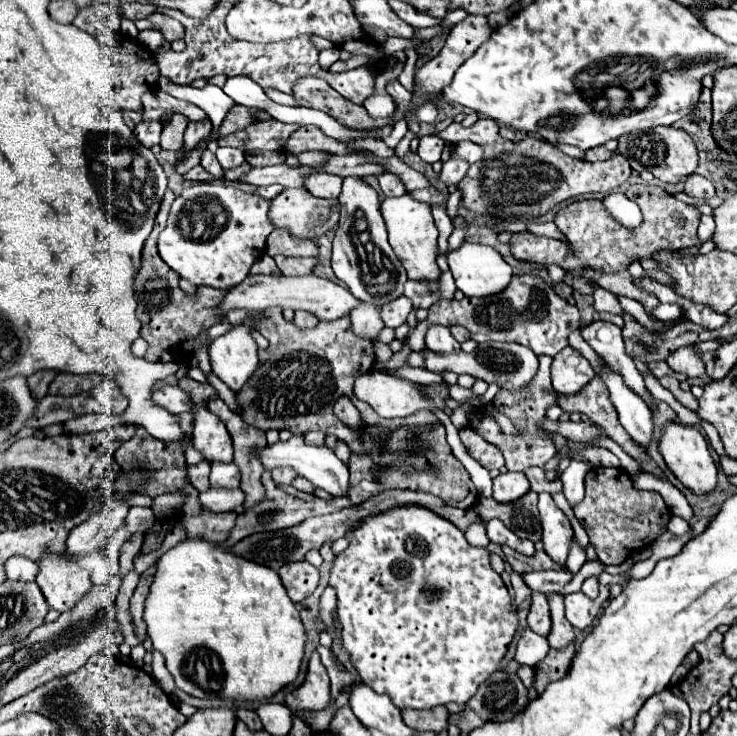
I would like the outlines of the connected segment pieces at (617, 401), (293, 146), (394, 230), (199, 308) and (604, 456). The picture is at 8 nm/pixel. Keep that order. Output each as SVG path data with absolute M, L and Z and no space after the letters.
M598 355L598 363L600 363L600 369L598 369L598 379L606 385L608 389L608 397L610 397L610 403L614 405L618 417L620 417L620 423L622 427L630 433L630 437L648 447L650 443L650 437L652 437L652 413L648 409L648 405L644 403L644 399L634 393L626 383L624 383L624 377L620 373L616 373L606 361L604 357Z
M302 127L298 131L294 131L288 141L286 141L286 153L302 153L302 151L330 151L334 155L346 155L350 151L356 151L356 149L350 149L350 147L344 147L342 143L338 143L336 139L330 139L326 135L322 135L322 131L318 131L318 127Z
M406 193L402 197L384 199L382 201L382 215L388 227L390 245L394 247L402 267L408 271L408 279L426 283L430 289L438 287L440 281L440 269L436 265L436 247L438 247L438 229L434 225L430 205L418 201L412 197L412 193Z
M168 189L164 193L160 211L154 221L154 229L150 237L144 243L142 249L142 265L140 271L134 279L134 293L136 293L136 317L142 321L140 337L148 341L148 351L144 355L146 361L178 361L178 363L188 363L190 361L190 343L194 341L194 335L202 333L206 327L212 327L220 319L214 319L214 307L222 301L226 291L218 291L212 287L200 287L194 297L184 295L184 291L178 287L180 277L160 259L156 239L160 231L166 227L168 211L174 201L174 193Z
M586 447L582 451L582 457L586 457L588 461L594 461L594 465L604 465L604 467L618 467L620 465L618 457L602 447Z

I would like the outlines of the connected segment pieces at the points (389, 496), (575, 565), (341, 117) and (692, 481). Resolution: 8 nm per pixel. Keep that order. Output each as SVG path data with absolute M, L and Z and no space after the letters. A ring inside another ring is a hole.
M390 489L390 491L382 491L374 497L370 497L368 501L360 503L360 505L350 505L350 507L344 507L340 511L334 511L330 515L322 515L322 517L310 517L306 521L302 521L300 525L296 527L290 527L290 529L282 529L282 531L270 531L270 533L254 533L246 539L242 539L240 543L236 543L232 547L234 553L250 559L250 561L256 561L260 565L266 565L274 571L278 571L282 565L290 563L290 561L302 561L304 555L310 551L310 549L320 549L326 541L336 541L340 537L344 537L344 533L354 525L358 523L358 519L366 517L366 515L374 515L374 511L386 511L386 507L396 507L398 503L422 503L426 507L430 507L432 511L438 511L438 515L442 515L444 519L450 519L458 529L466 531L472 523L480 523L482 519L478 517L478 513L474 509L458 509L458 507L452 507L452 505L446 505L442 499L438 499L436 495L430 495L430 493L418 493L418 491L398 491L398 489Z
M572 543L572 551L570 551L570 555L568 555L566 567L568 567L570 571L578 573L578 569L582 567L584 561L586 561L586 553L584 553L584 549L580 549L576 543Z
M306 77L300 81L294 85L294 99L302 107L320 109L350 129L372 129L390 123L388 119L370 119L362 105L350 103L348 99L332 91L330 85L326 85L326 81L322 79Z
M668 421L662 429L658 451L664 457L668 469L694 493L708 493L716 487L716 465L708 451L708 443L698 429L676 423L676 421Z

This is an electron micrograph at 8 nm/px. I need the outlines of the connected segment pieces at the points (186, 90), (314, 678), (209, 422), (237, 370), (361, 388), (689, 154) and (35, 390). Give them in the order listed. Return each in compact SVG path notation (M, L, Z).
M160 77L158 89L176 99L182 99L182 101L188 101L188 103L200 107L204 113L208 113L214 127L218 127L218 123L222 123L222 119L234 105L234 101L218 85L212 85L212 83L202 89L196 89L192 85L178 85L178 83L174 85L174 81Z
M318 651L312 653L304 683L286 695L286 705L292 711L320 711L330 701L330 679L320 661Z
M194 409L194 447L210 461L230 463L234 449L226 425L208 409Z
M252 313L248 323L232 325L232 329L218 337L210 345L210 363L212 371L236 393L242 389L246 379L254 373L258 365L258 345L254 341L256 325L260 323L262 313Z
M368 371L366 375L360 375L356 379L356 383L354 383L354 395L358 399L366 401L380 417L386 417L386 419L408 417L408 415L412 415L418 409L430 409L430 411L432 409L444 409L444 397L448 395L446 387L442 387L442 385L428 385L424 389L430 395L430 401L420 395L420 391L414 387L414 383L404 381L404 379L394 379L390 375L380 373L380 371Z
M654 127L650 131L628 133L618 139L618 153L624 155L634 171L650 171L656 179L664 183L682 183L686 175L692 175L698 165L698 153L694 141L684 129L676 127Z
M44 369L44 371L36 371L34 375L28 377L28 385L32 389L32 395L36 399L40 399L40 395L46 395L46 389L50 385L50 381L58 375L58 371L50 371L50 369Z

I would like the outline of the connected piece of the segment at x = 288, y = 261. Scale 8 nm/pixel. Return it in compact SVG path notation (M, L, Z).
M278 255L274 259L276 259L276 265L282 271L282 275L306 275L306 273L312 273L312 267L316 265L316 257Z

